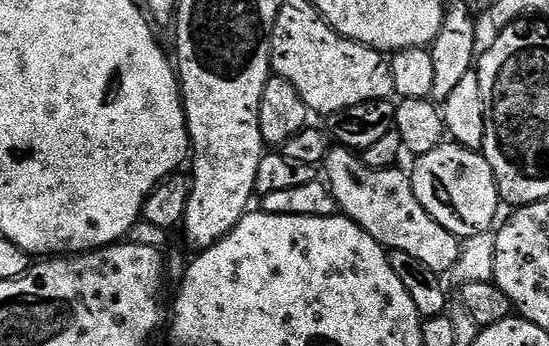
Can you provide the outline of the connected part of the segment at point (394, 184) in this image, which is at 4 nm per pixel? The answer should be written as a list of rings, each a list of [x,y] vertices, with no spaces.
[[[338,145],[326,152],[326,167],[325,182],[339,202],[339,211],[372,235],[384,249],[409,253],[409,257],[417,257],[421,265],[429,265],[429,269],[440,273],[449,273],[455,268],[461,240],[429,217],[413,193],[411,176],[406,170],[386,167],[378,171],[365,165],[356,152]]]

